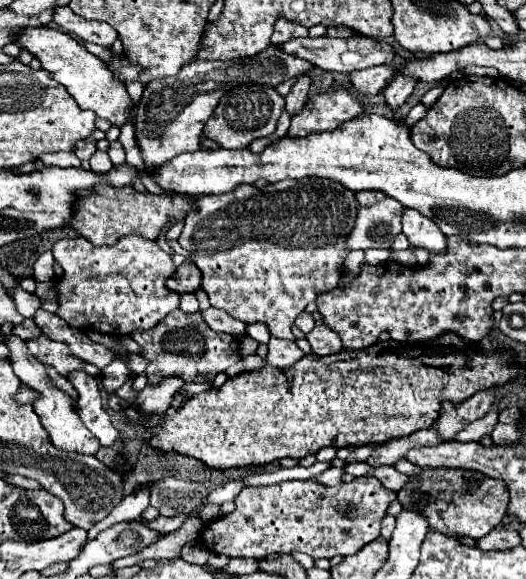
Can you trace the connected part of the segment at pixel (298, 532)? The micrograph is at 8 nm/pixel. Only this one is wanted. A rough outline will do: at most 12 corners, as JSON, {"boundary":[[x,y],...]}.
{"boundary":[[373,476],[251,486],[201,544],[351,556],[395,498]]}

